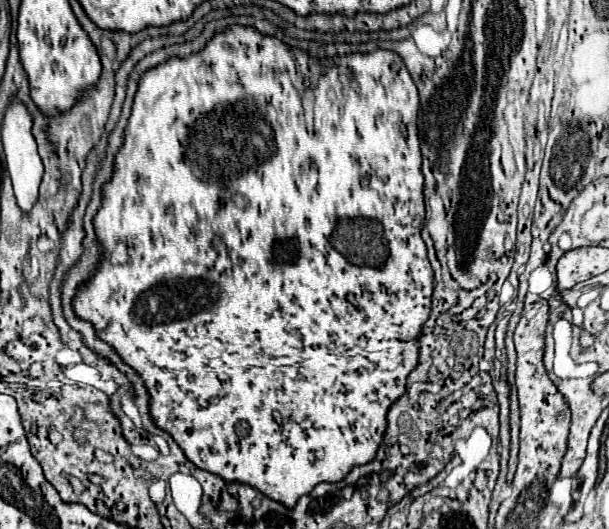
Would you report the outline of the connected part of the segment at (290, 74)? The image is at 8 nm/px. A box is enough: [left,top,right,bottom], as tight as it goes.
[72,26,434,508]

